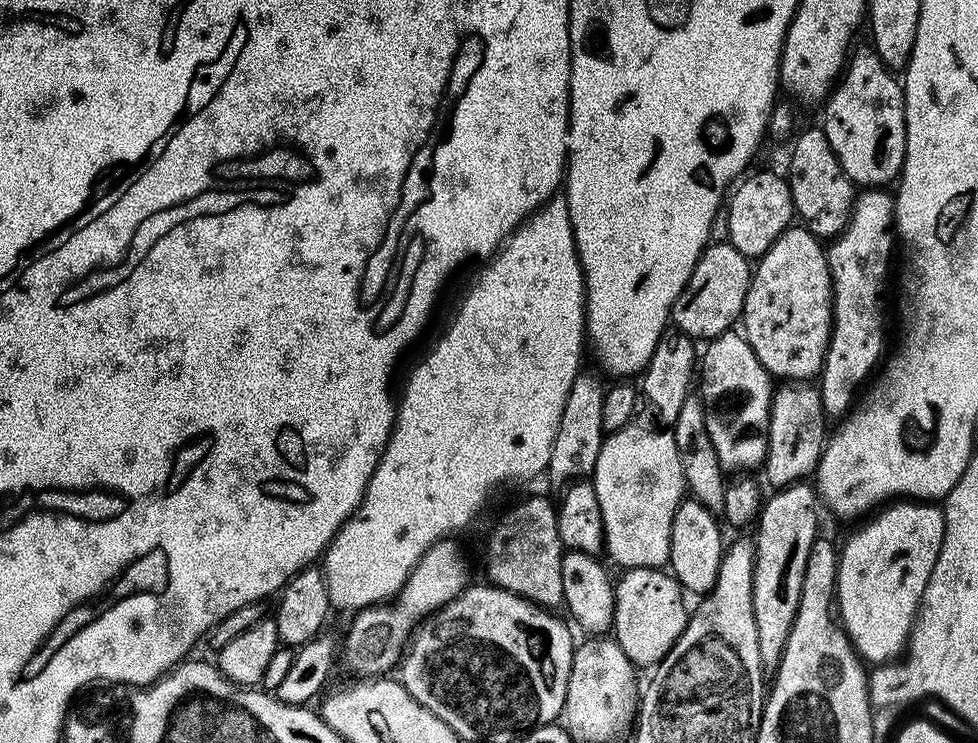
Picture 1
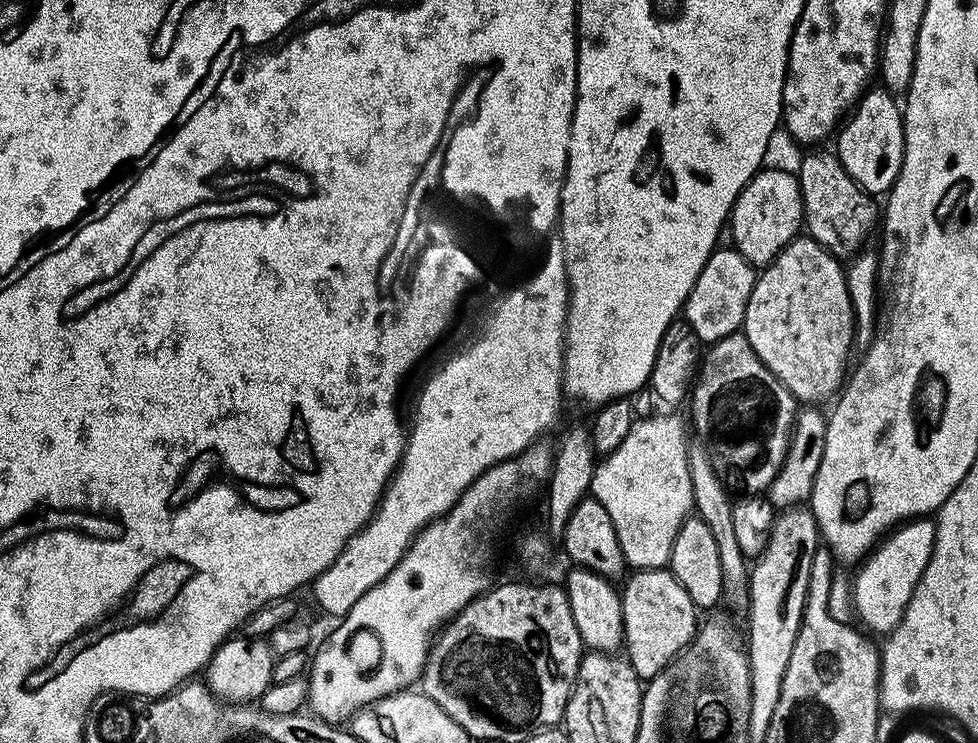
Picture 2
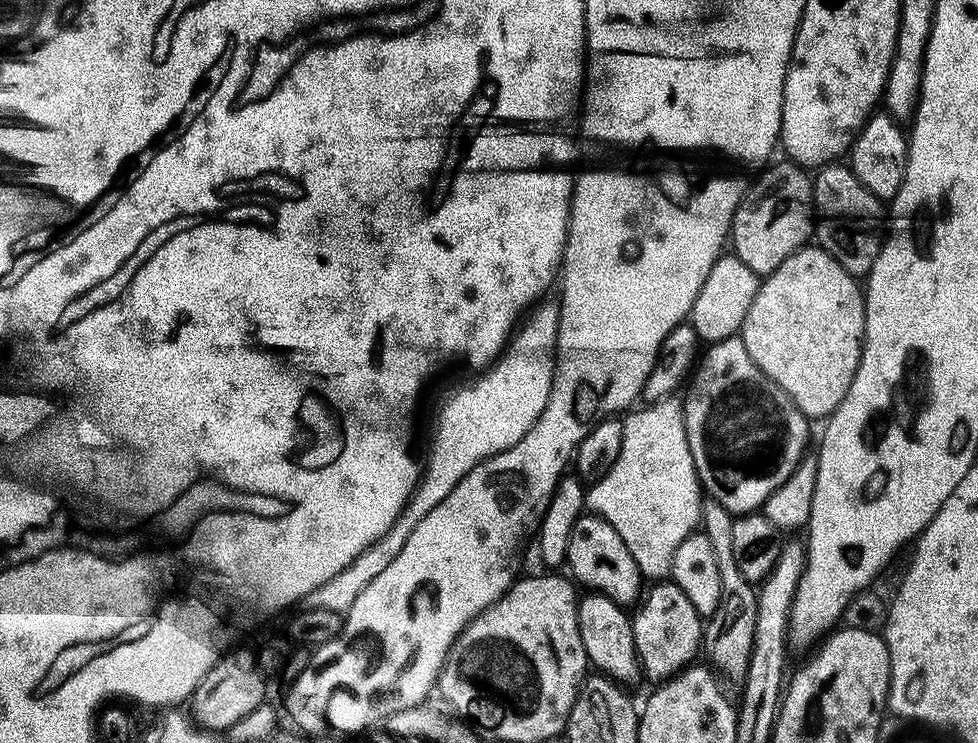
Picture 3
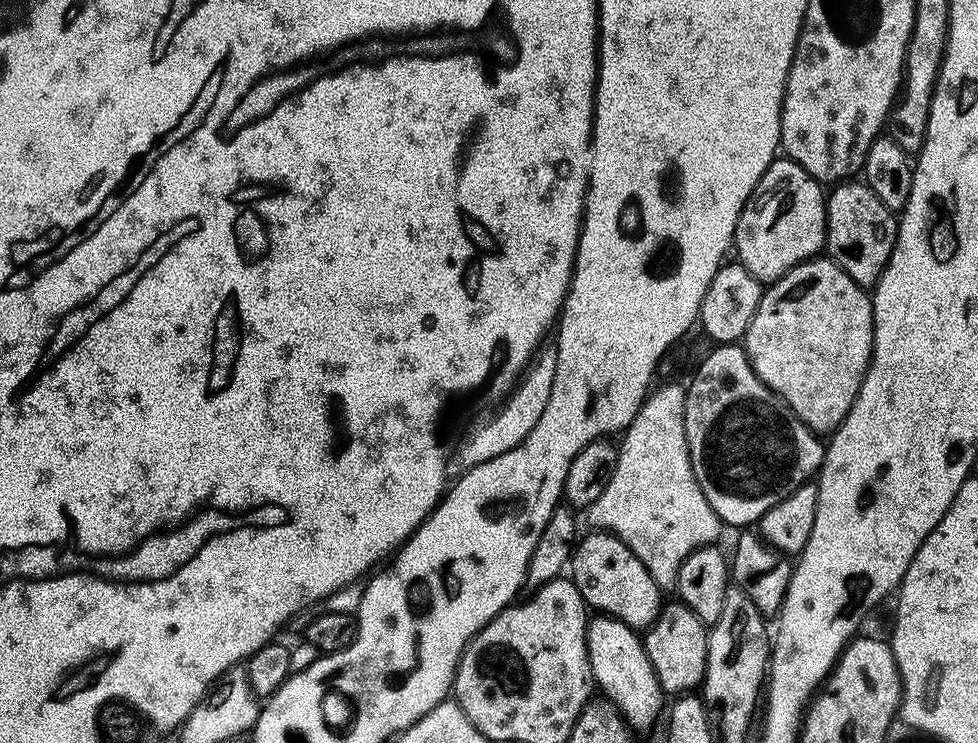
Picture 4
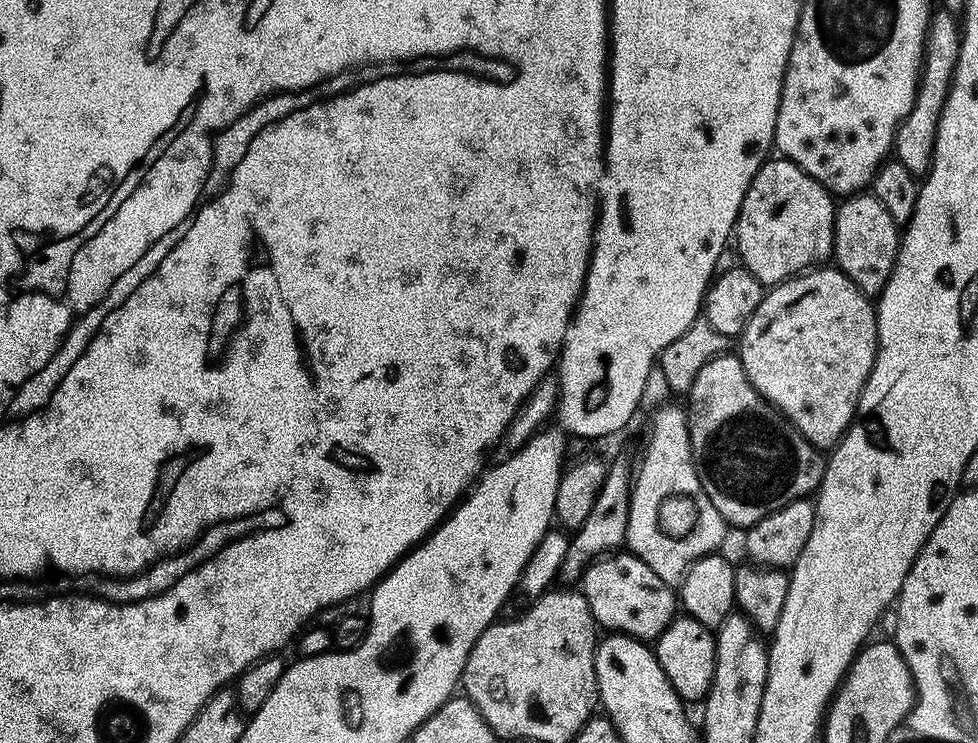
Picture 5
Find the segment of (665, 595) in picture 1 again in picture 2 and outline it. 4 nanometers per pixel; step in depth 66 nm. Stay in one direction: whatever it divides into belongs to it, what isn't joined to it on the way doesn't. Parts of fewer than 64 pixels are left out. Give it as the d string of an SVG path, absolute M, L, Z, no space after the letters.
M667 567L631 573L620 592L624 619L623 651L641 681L653 680L696 637L698 609L682 582Z

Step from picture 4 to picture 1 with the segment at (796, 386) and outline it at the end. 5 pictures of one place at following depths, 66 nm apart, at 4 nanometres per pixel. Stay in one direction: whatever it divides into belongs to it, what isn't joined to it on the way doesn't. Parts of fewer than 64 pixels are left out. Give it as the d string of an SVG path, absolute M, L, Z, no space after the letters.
M790 226L755 261L742 317L743 336L750 342L758 362L773 377L784 382L808 382L824 367L828 340L832 337L832 275L825 245L803 226Z

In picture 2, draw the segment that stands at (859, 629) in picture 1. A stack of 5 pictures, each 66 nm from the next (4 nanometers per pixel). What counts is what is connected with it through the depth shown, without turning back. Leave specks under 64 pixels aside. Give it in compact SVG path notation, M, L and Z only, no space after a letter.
M917 518L905 522L883 537L855 569L857 572L856 581L852 584L852 600L860 615L859 623L869 633L888 634L898 626L910 602L910 594L914 594L914 586L918 586L918 578L922 578L922 570L926 570L930 562L935 541L936 525L931 519Z

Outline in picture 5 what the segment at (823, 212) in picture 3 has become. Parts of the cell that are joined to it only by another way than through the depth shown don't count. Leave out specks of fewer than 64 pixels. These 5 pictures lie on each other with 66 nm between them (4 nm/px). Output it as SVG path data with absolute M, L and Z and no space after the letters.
M861 190L853 195L843 197L835 205L834 238L832 239L832 256L835 267L854 282L861 292L869 298L879 297L892 268L896 264L896 255L900 249L901 229L896 219L878 202L878 198Z

